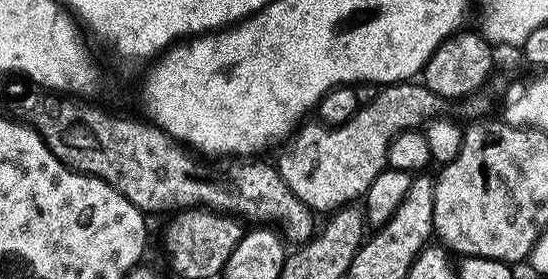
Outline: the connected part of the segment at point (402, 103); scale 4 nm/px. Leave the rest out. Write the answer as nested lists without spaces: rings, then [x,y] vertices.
[[[404,82],[384,87],[377,102],[360,107],[359,113],[340,128],[318,122],[304,123],[282,149],[283,157],[277,160],[279,174],[289,190],[312,212],[334,214],[366,197],[369,186],[387,171],[387,155],[402,132],[422,129],[432,120],[440,119],[443,108],[444,101],[422,83]]]

